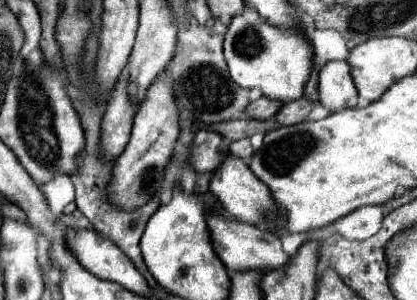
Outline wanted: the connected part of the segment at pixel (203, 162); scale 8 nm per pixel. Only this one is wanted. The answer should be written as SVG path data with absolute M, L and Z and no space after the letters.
M199 130L191 146L191 164L197 172L213 172L229 156L229 142L213 130Z

